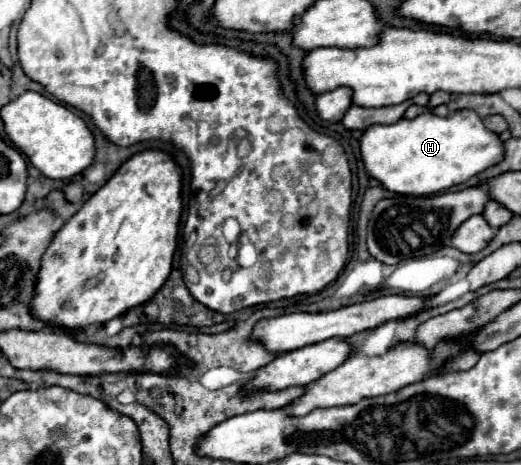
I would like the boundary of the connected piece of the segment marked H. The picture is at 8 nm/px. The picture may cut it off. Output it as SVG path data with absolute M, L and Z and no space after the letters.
M460 109L448 117L438 117L424 111L416 119L400 119L394 125L372 125L360 139L360 153L368 175L378 179L388 191L400 195L434 195L500 163L504 159L504 143L496 133L484 127L482 119L472 109Z

